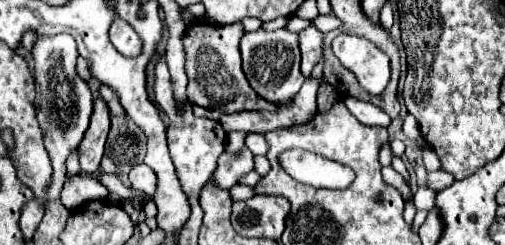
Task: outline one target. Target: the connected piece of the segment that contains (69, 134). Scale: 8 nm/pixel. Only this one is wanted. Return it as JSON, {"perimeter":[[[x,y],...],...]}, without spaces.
{"perimeter":[[[54,35],[54,37],[38,37],[32,47],[34,57],[34,81],[36,81],[36,93],[38,93],[38,123],[42,127],[44,135],[44,147],[52,161],[52,177],[46,187],[48,201],[60,199],[62,187],[64,187],[64,175],[66,175],[66,159],[70,153],[74,153],[80,147],[80,141],[84,139],[84,133],[90,125],[92,115],[92,91],[86,81],[82,81],[76,73],[76,59],[78,49],[76,41],[70,35]]]}

